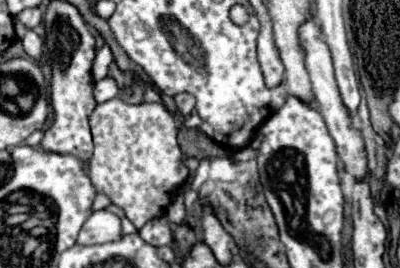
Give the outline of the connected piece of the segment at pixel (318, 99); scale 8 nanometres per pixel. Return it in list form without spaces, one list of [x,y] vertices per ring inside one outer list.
[[[307,20],[307,22],[299,28],[299,38],[301,38],[303,50],[305,50],[305,66],[307,66],[307,72],[309,72],[309,76],[311,76],[317,110],[319,110],[319,114],[323,116],[323,120],[325,120],[325,124],[327,124],[327,128],[329,128],[331,138],[335,140],[337,154],[339,154],[339,158],[341,158],[341,162],[343,162],[343,168],[359,182],[359,180],[367,178],[367,174],[369,174],[365,142],[363,142],[361,132],[355,128],[355,120],[351,118],[351,114],[347,114],[347,106],[343,106],[343,100],[341,100],[341,94],[339,94],[335,76],[333,76],[331,52],[329,52],[329,48],[327,48],[325,40],[321,38],[321,30],[319,30],[319,26],[317,26],[315,20]]]

